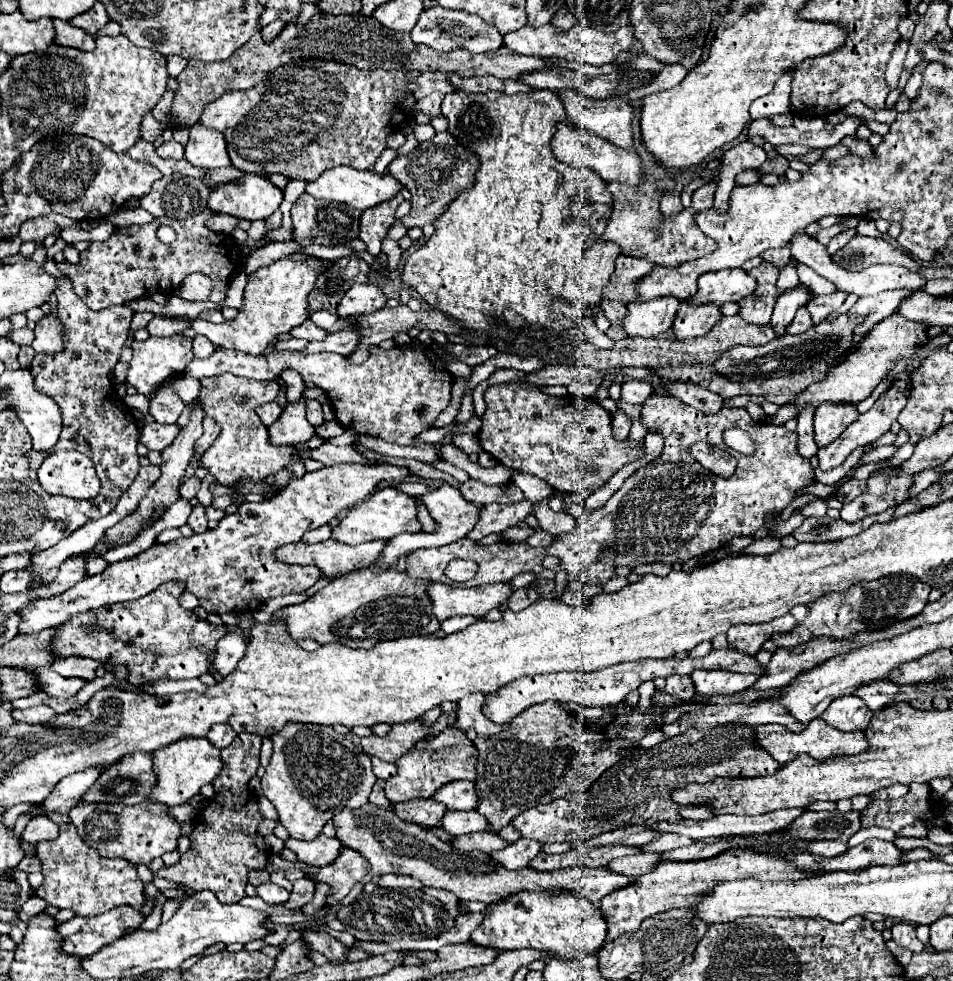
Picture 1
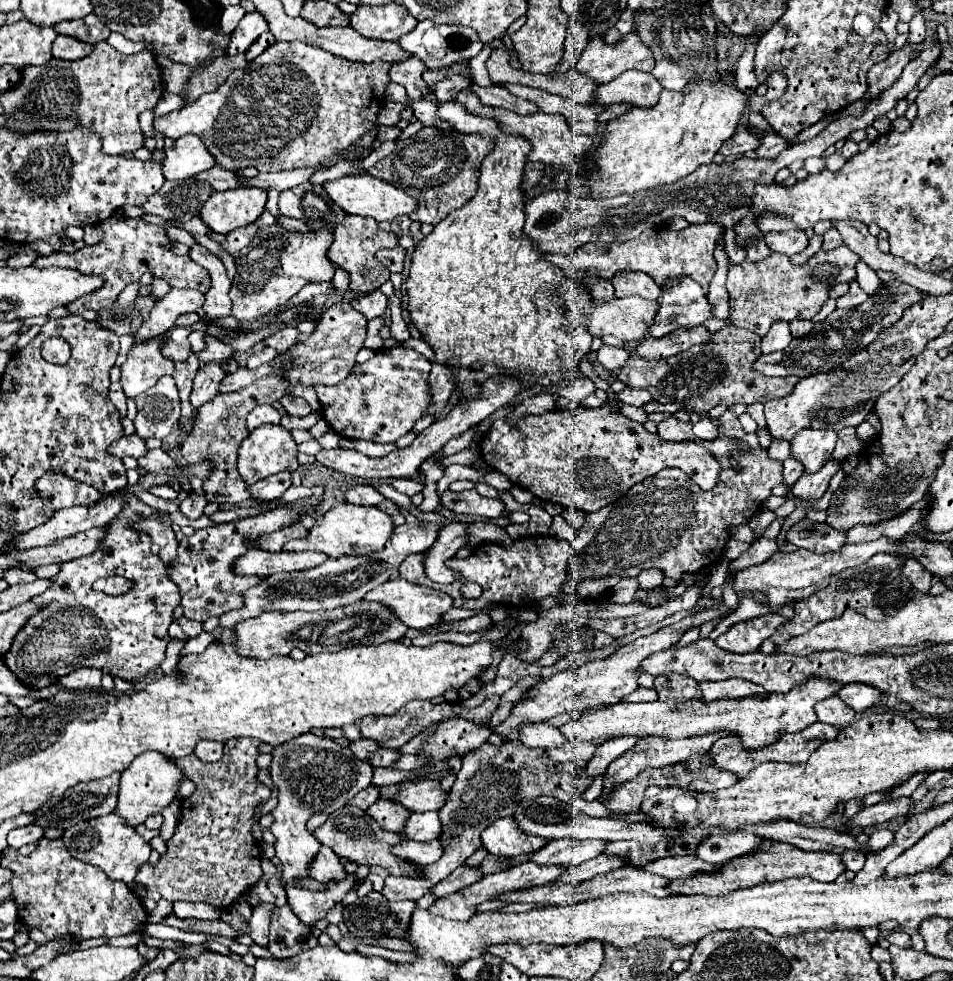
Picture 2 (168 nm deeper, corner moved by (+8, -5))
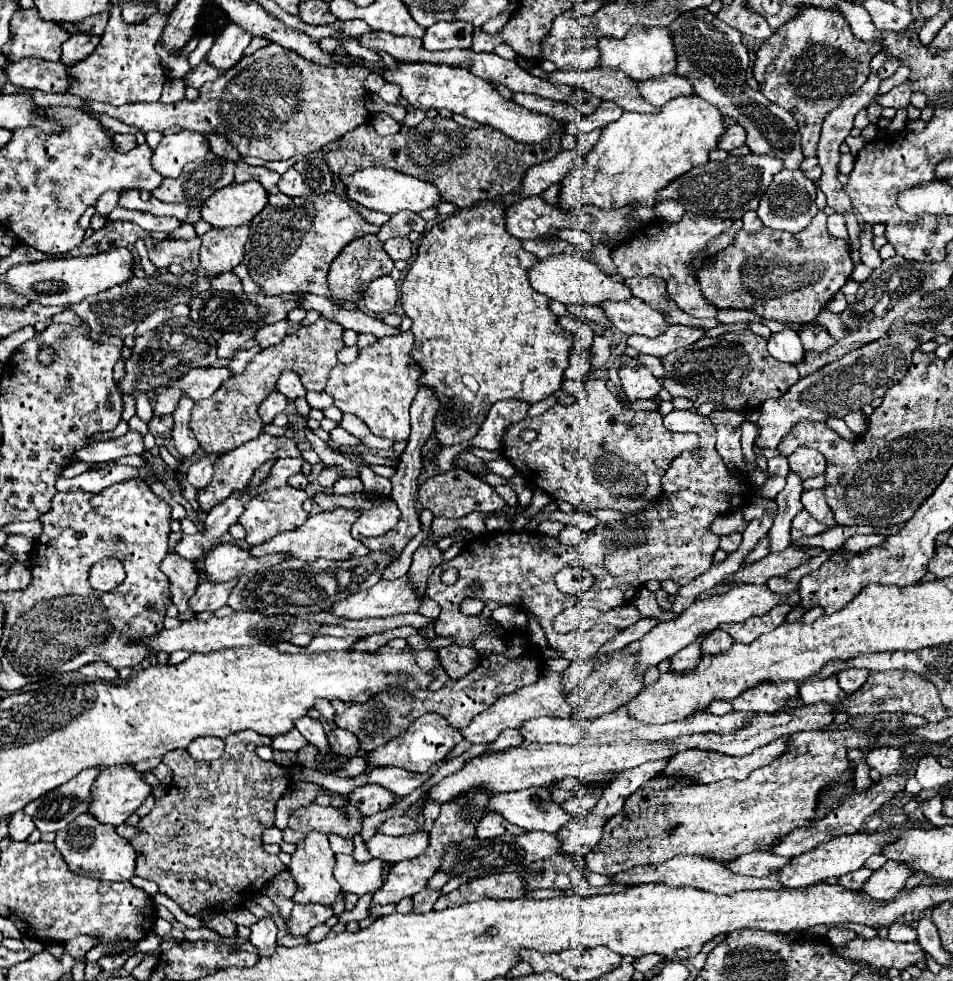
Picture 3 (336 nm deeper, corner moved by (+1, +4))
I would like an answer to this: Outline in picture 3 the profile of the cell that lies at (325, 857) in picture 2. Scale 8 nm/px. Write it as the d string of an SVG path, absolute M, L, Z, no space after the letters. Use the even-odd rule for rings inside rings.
M337 854L335 858L335 880L341 884L343 892L353 892L361 896L367 892L375 892L383 886L383 864L377 858L369 862L357 862L353 860L353 856L347 854Z

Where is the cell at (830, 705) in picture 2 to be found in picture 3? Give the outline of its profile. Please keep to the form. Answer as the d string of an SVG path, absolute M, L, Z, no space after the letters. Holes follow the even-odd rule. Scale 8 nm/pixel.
M829 676L827 680L817 680L817 682L805 682L799 688L799 696L801 700L805 700L805 704L827 702L831 706L839 706L847 698L847 694L837 684L837 676Z

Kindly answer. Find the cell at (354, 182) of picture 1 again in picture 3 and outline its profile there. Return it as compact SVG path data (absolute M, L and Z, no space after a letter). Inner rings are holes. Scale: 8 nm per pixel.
M375 166L363 168L347 180L347 196L353 202L359 202L361 206L365 206L369 210L385 212L385 214L391 214L391 216L401 212L401 210L421 212L425 208L437 206L437 200L439 200L439 192L429 182L401 174L401 172L391 170L391 168L375 168Z

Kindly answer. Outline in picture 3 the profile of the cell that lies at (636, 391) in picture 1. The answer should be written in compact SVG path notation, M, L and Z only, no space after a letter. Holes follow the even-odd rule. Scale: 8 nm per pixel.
M631 360L625 368L619 370L619 378L621 378L621 388L627 396L627 400L653 400L657 398L657 394L661 392L661 384L659 380L639 362Z

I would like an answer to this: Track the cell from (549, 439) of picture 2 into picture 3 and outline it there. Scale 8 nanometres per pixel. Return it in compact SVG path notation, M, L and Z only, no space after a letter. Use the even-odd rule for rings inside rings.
M603 380L586 381L585 389L587 391L587 396L577 398L571 406L555 404L555 406L551 406L545 414L541 414L541 416L525 418L525 420L521 420L521 422L517 422L517 424L511 424L511 426L505 430L505 434L503 434L503 456L505 456L505 458L507 458L507 460L509 460L509 462L511 462L511 464L531 482L531 484L535 484L537 488L545 490L545 492L547 492L551 498L555 498L555 500L571 502L577 510L591 512L591 510L597 510L597 508L611 508L611 510L619 510L619 512L631 512L631 510L647 508L647 506L655 500L655 496L661 492L659 480L661 480L663 472L667 470L667 466L671 464L671 460L675 460L683 450L697 450L697 448L699 448L699 436L697 436L695 432L687 432L687 434L669 432L669 430L663 426L663 418L661 418L657 412L633 412L633 410L623 408L623 404L619 402L619 398L605 386ZM527 428L531 428L531 430L537 432L537 438L535 438L533 442L529 442L529 444L525 444L525 442L519 438L521 430L527 430Z

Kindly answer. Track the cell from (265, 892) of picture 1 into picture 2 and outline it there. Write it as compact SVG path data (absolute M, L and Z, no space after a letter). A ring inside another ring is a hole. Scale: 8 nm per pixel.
M260 903L258 907L254 907L254 913L248 921L250 927L250 937L256 945L260 947L268 947L268 925L270 925L270 903Z

